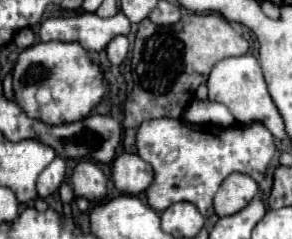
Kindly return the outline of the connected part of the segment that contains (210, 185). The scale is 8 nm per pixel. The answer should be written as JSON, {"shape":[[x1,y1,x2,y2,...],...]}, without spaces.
{"shape":[[151,119,139,127,137,155,143,161,151,163,153,171,155,171,155,181,145,191,147,201,155,211,165,211,169,205,179,203,179,201,191,201,199,207,199,213,203,213,203,217,211,217,213,215,213,197,215,197,221,181,225,177,229,177,231,173,245,173,259,183,265,175,265,169,267,169,271,157,275,155,275,143,273,143,273,135,261,123,235,125,235,127,223,129,217,125,193,125,183,119]]}

